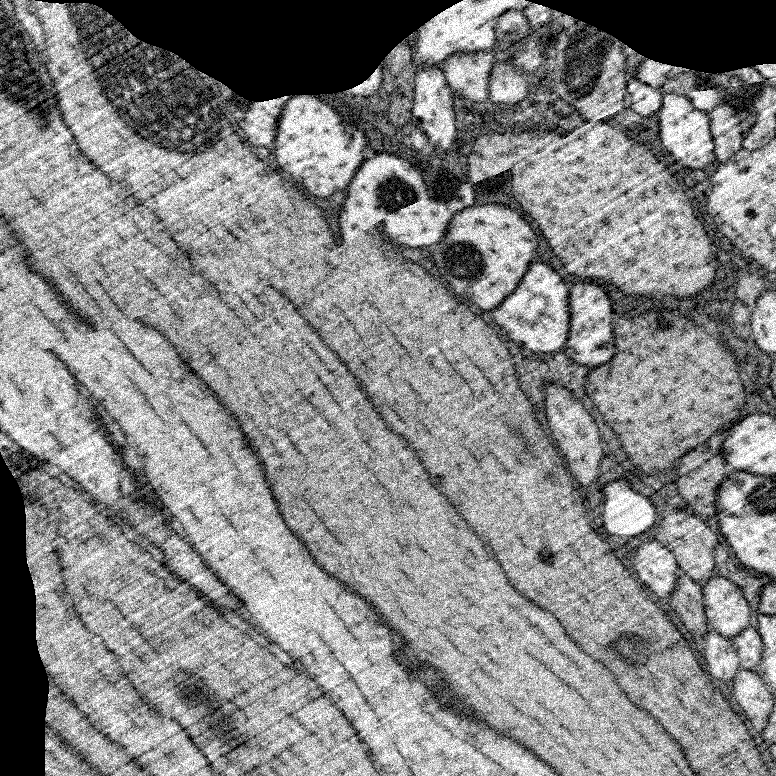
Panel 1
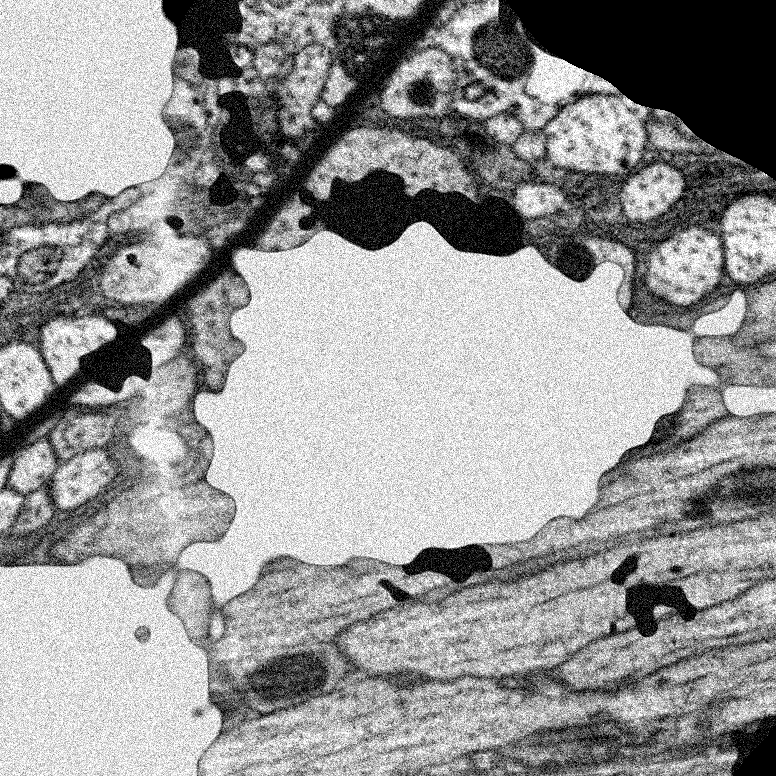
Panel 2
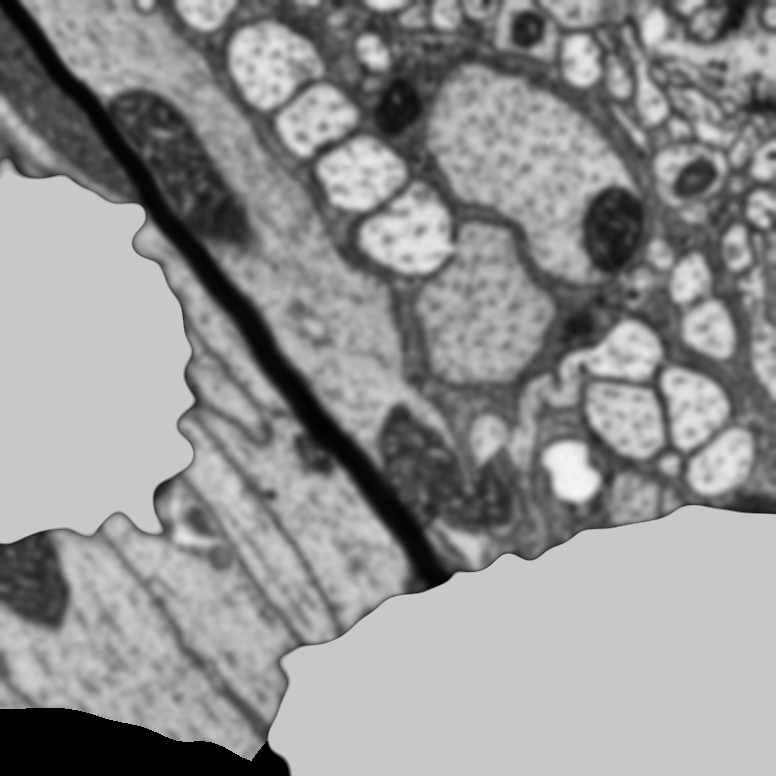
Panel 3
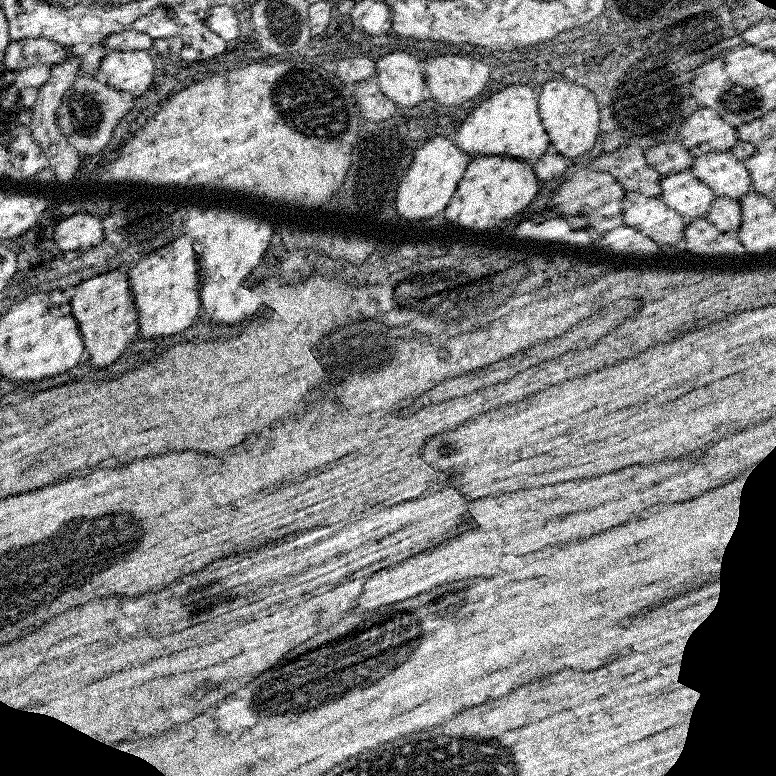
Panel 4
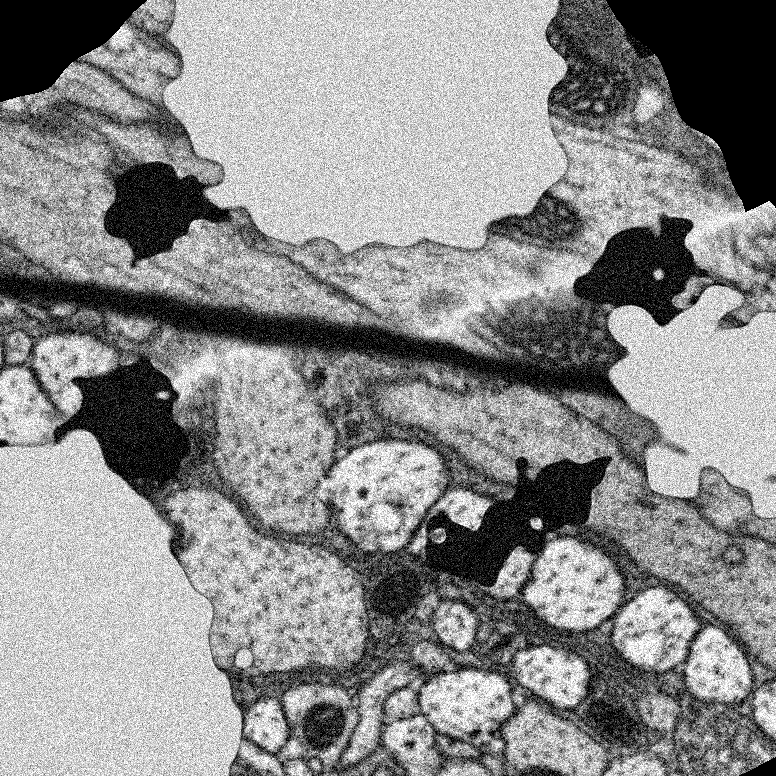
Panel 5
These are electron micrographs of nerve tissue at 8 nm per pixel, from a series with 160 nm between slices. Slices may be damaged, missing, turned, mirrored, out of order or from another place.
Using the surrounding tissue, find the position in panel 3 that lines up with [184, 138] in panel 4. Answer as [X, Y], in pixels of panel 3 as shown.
[540, 140]

